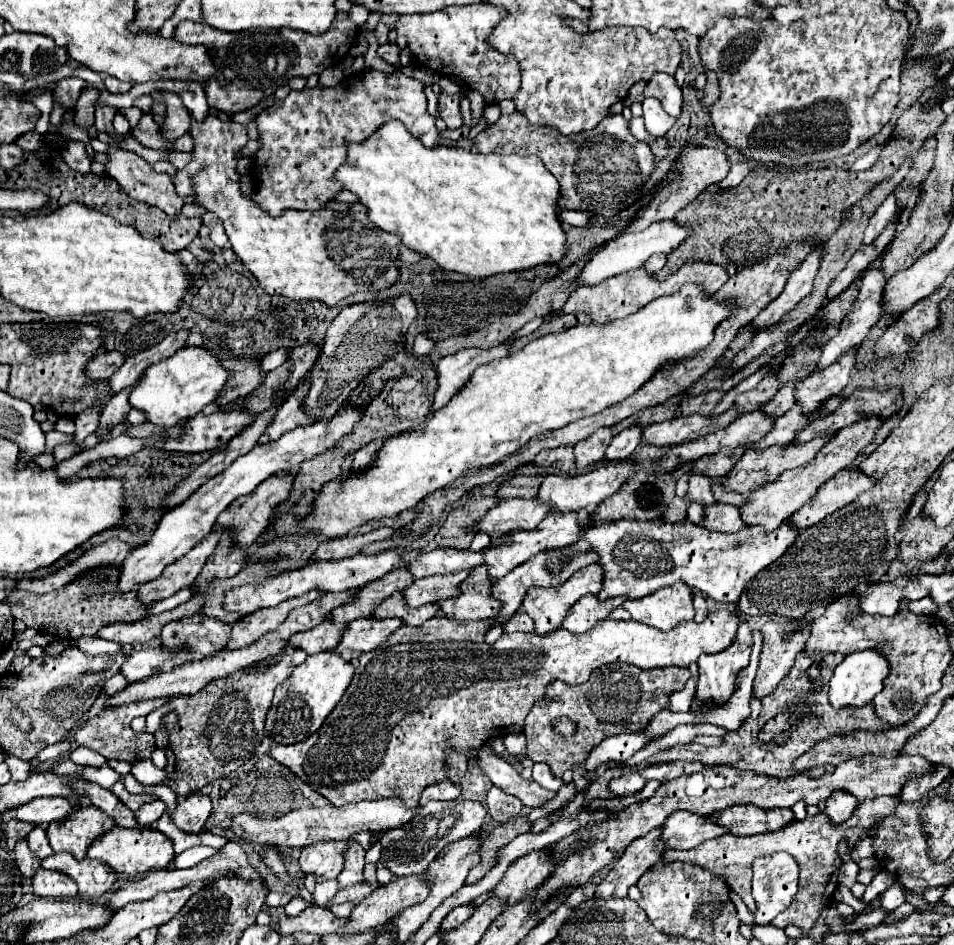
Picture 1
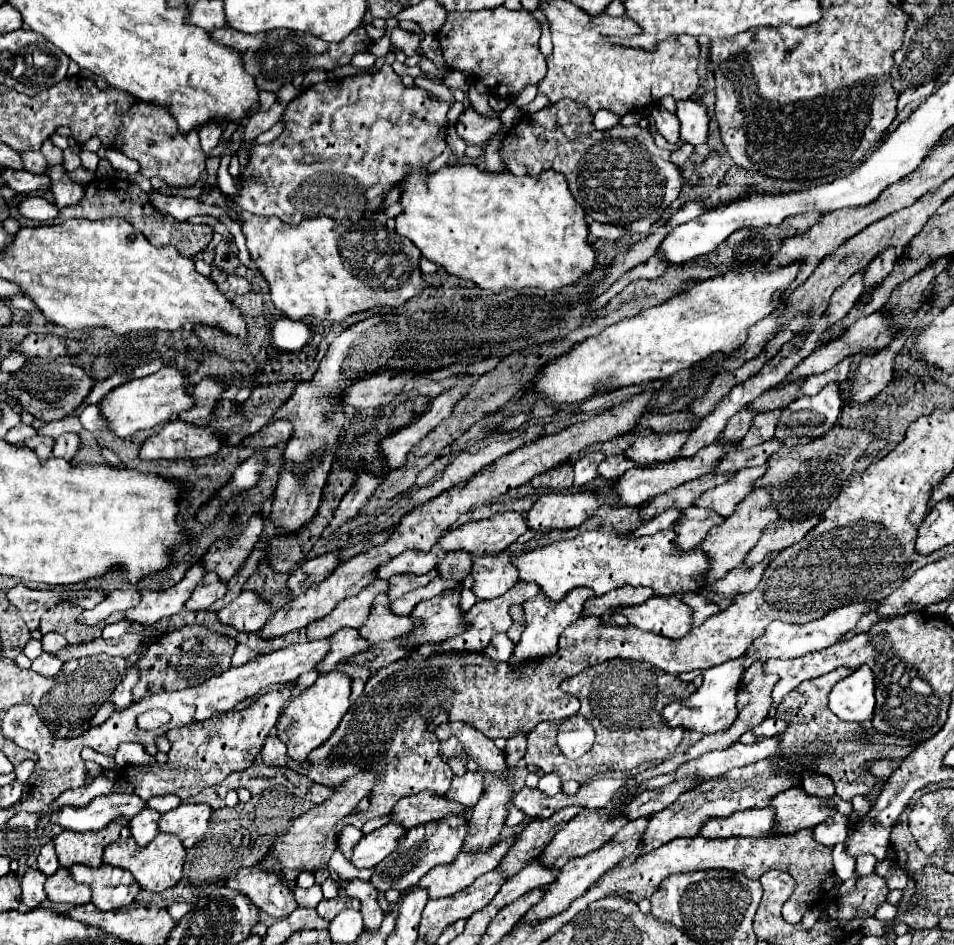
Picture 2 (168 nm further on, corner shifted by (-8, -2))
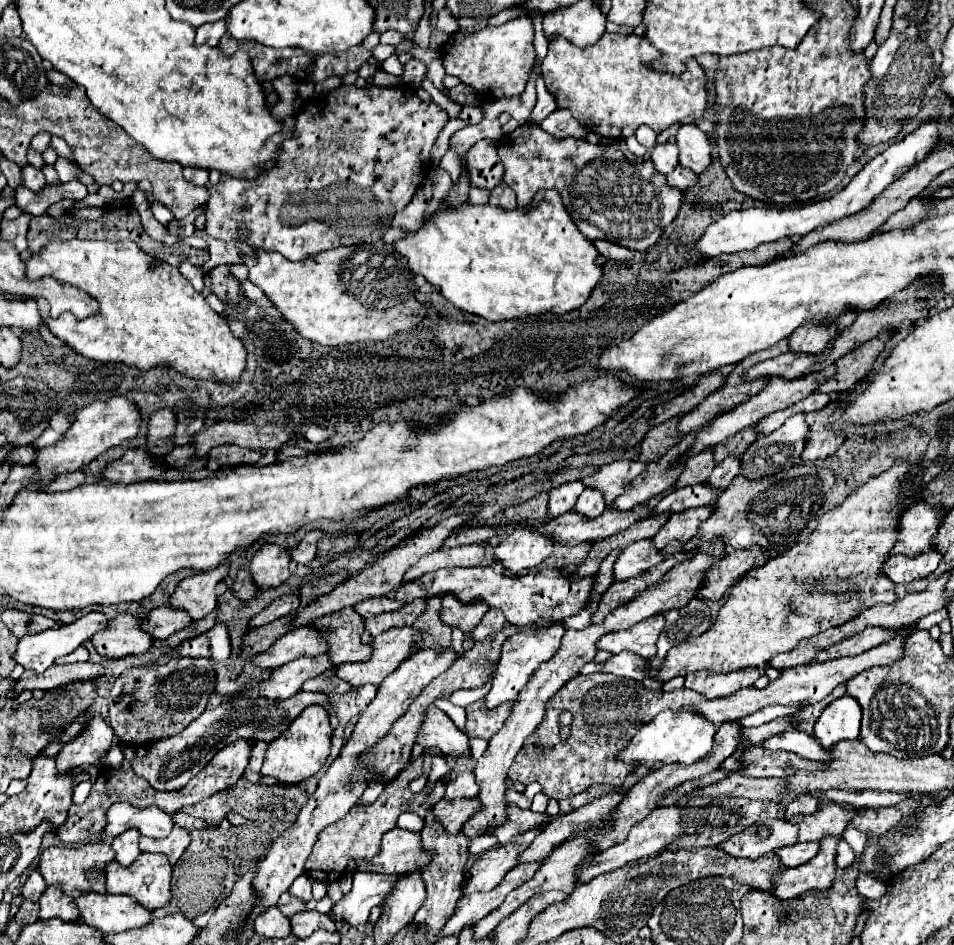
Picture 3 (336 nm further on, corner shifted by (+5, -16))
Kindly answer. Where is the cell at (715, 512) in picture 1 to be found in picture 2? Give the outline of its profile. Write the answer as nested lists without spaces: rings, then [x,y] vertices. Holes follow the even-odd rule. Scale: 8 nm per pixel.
[[[690,506],[682,510],[680,518],[672,524],[672,530],[676,532],[674,542],[678,542],[678,550],[692,550],[694,546],[698,546],[708,534],[708,530],[712,526],[718,526],[722,520],[724,520],[722,516],[706,508]]]

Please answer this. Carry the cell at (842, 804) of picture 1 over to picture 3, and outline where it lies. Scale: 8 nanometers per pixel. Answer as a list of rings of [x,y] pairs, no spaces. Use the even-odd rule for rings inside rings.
[[[819,842],[791,844],[791,846],[783,846],[777,850],[781,860],[785,860],[785,866],[791,866],[791,868],[807,864],[813,856],[817,856],[817,852],[819,852]]]

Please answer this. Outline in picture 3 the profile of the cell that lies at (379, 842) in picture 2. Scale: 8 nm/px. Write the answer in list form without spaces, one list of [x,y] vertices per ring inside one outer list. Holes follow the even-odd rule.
[[[393,828],[385,832],[381,840],[381,852],[375,854],[371,860],[359,860],[355,870],[401,874],[401,872],[413,872],[427,862],[429,862],[429,852],[423,850],[421,834]]]

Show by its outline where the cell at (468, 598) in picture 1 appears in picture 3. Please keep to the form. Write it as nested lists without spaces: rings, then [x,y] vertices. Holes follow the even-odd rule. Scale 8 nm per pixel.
[[[413,626],[391,628],[373,640],[375,652],[365,662],[349,662],[337,666],[337,676],[347,680],[353,688],[363,684],[381,684],[391,672],[395,672],[401,662],[415,654],[413,644],[417,644],[425,632]]]

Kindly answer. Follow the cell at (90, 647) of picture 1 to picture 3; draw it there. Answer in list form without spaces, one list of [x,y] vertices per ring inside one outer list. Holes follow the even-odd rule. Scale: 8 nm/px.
[[[91,716],[89,722],[85,724],[85,728],[69,744],[65,744],[67,750],[63,748],[59,752],[57,768],[61,768],[61,772],[63,772],[65,768],[79,766],[90,776],[99,776],[102,769],[97,766],[103,764],[103,758],[105,758],[107,750],[111,748],[113,736],[115,736],[113,728],[109,726],[109,722],[103,716]]]

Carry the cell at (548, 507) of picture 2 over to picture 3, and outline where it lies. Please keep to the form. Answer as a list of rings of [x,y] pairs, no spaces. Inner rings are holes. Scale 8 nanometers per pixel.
[[[519,524],[513,534],[509,534],[497,548],[495,558],[509,568],[513,574],[531,570],[539,566],[545,558],[553,554],[555,542],[549,536],[543,536],[533,526]]]

